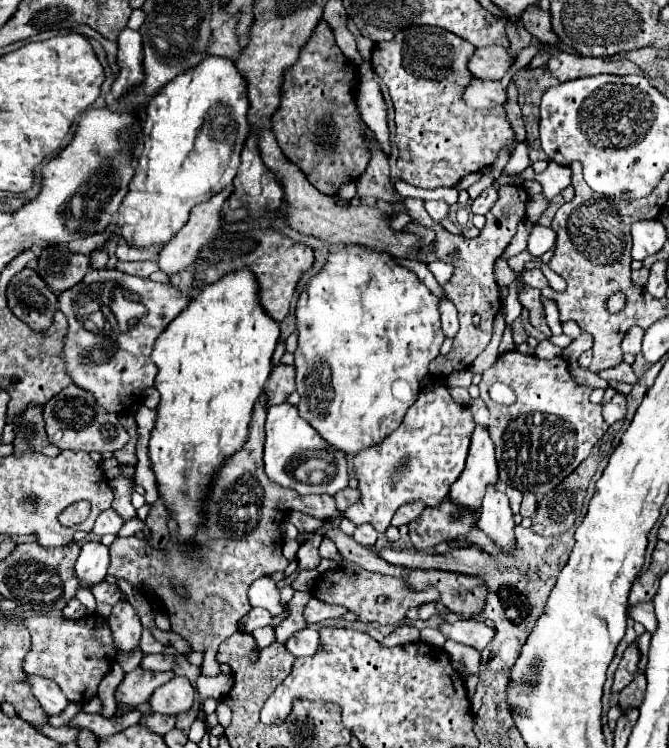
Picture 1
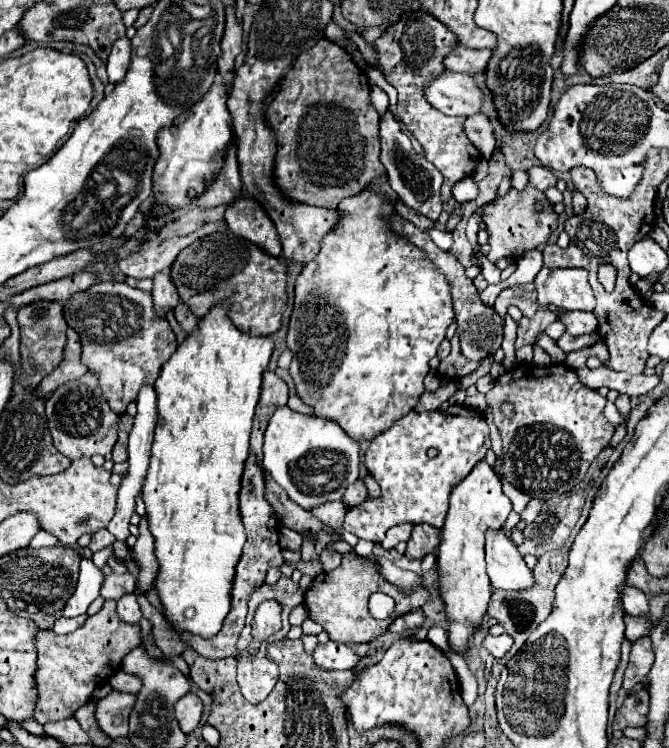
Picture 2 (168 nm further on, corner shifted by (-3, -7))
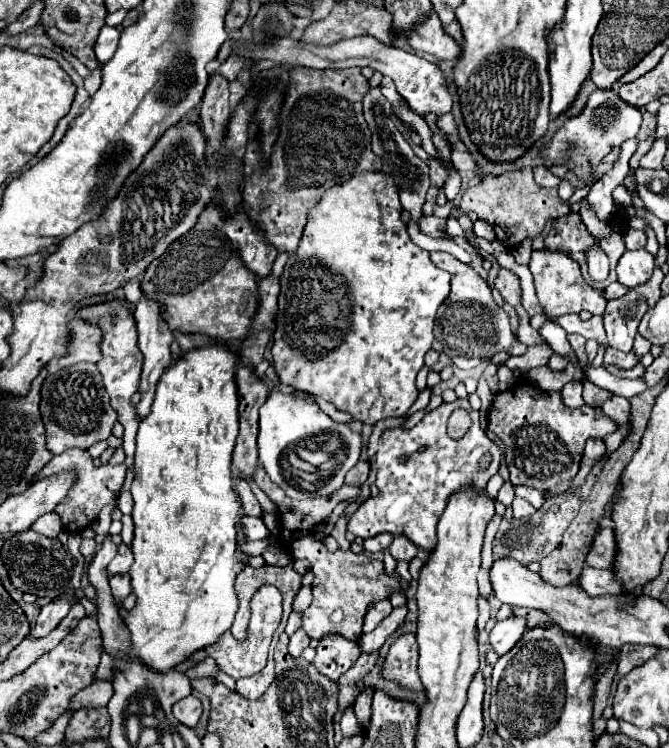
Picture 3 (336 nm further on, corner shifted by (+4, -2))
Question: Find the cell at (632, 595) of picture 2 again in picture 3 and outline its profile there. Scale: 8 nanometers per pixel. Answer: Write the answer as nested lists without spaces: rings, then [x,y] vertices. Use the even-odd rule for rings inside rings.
[[[585,567],[581,571],[579,583],[581,583],[583,591],[591,597],[597,597],[597,595],[623,595],[623,591],[625,591],[625,587],[615,577],[615,573],[607,571],[607,569]]]

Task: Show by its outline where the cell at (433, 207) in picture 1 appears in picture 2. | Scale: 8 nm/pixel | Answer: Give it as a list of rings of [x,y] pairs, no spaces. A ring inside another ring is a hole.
[[[386,110],[380,116],[380,162],[386,168],[388,182],[392,190],[398,194],[398,198],[412,210],[428,216],[430,220],[438,220],[442,212],[442,200],[440,200],[440,186],[442,186],[442,176],[440,170],[426,160],[426,156],[420,156],[414,148],[410,138],[402,132],[400,122],[394,118],[390,110]]]

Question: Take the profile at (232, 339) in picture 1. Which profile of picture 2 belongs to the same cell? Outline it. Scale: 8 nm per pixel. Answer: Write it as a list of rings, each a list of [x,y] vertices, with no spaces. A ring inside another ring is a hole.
[[[226,302],[216,304],[200,320],[198,332],[186,336],[172,358],[162,366],[154,384],[158,392],[160,424],[156,426],[142,492],[148,526],[156,540],[154,554],[158,560],[158,574],[154,578],[154,588],[158,590],[162,614],[178,634],[190,632],[200,638],[216,636],[230,612],[232,576],[246,542],[238,508],[240,476],[244,460],[250,454],[248,440],[254,406],[260,396],[262,372],[266,370],[274,348],[270,336],[252,338],[236,330],[236,326],[226,318],[226,312]]]

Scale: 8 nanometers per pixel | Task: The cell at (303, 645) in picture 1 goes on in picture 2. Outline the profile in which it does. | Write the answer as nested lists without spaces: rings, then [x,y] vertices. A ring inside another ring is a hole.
[[[340,642],[318,644],[312,656],[314,656],[316,664],[326,670],[352,670],[362,658],[350,646],[340,644]]]

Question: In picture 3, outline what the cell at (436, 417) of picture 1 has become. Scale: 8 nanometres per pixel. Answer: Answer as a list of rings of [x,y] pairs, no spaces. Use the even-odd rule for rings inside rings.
[[[467,399],[443,403],[441,407],[427,413],[411,429],[393,427],[383,431],[375,455],[375,485],[381,489],[381,495],[361,503],[359,509],[351,515],[347,529],[361,539],[375,537],[383,531],[393,535],[407,535],[417,547],[431,551],[437,543],[435,527],[445,509],[447,497],[467,483],[475,483],[479,489],[483,489],[497,473],[499,461],[501,451],[481,429],[479,411],[471,409]],[[459,407],[469,411],[473,425],[461,439],[455,441],[447,435],[447,419]],[[421,447],[427,447],[425,453],[419,453]],[[485,453],[491,455],[491,463],[487,469],[481,469],[479,461]]]

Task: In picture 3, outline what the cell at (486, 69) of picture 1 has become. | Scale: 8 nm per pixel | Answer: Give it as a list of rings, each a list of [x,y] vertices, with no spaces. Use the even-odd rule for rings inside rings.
[[[437,15],[421,23],[421,27],[417,27],[417,31],[413,31],[413,35],[409,35],[407,41],[413,51],[429,53],[437,59],[453,59],[453,61],[461,59],[461,45],[449,33],[443,31]]]

